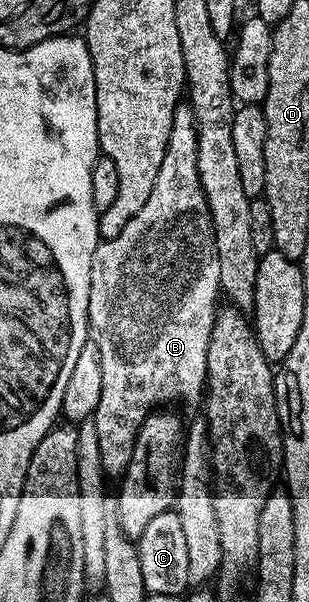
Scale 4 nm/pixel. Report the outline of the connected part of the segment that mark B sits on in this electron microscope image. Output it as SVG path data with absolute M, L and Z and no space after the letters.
M178 104L173 110L167 152L163 152L163 164L159 164L159 176L155 176L151 197L135 216L131 216L127 228L123 228L119 236L98 241L91 264L89 333L99 348L99 364L103 364L103 396L99 396L91 421L99 432L99 456L106 475L124 474L133 455L137 433L148 414L166 404L173 404L169 402L202 405L207 385L207 348L220 294L215 232L199 184L195 112L188 104Z

